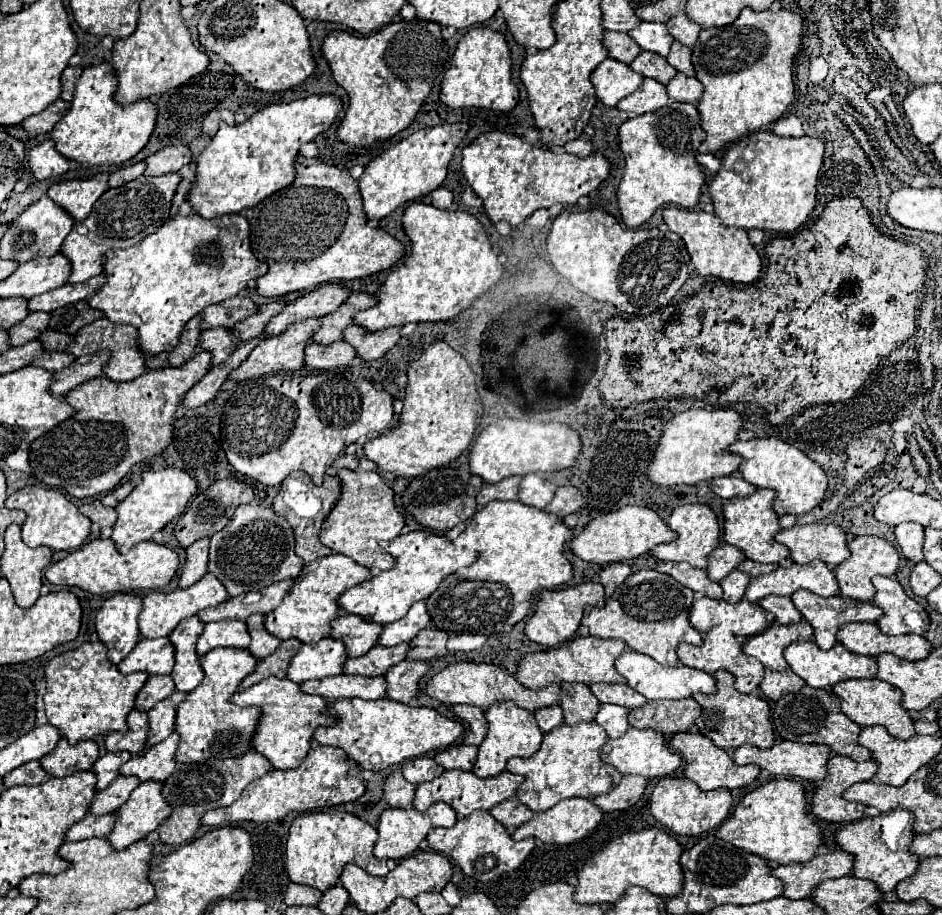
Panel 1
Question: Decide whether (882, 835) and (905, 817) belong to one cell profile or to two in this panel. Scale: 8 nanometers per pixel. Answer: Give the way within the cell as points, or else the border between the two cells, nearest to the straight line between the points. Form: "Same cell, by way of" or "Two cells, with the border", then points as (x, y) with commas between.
Same cell, by way of (894, 828)

